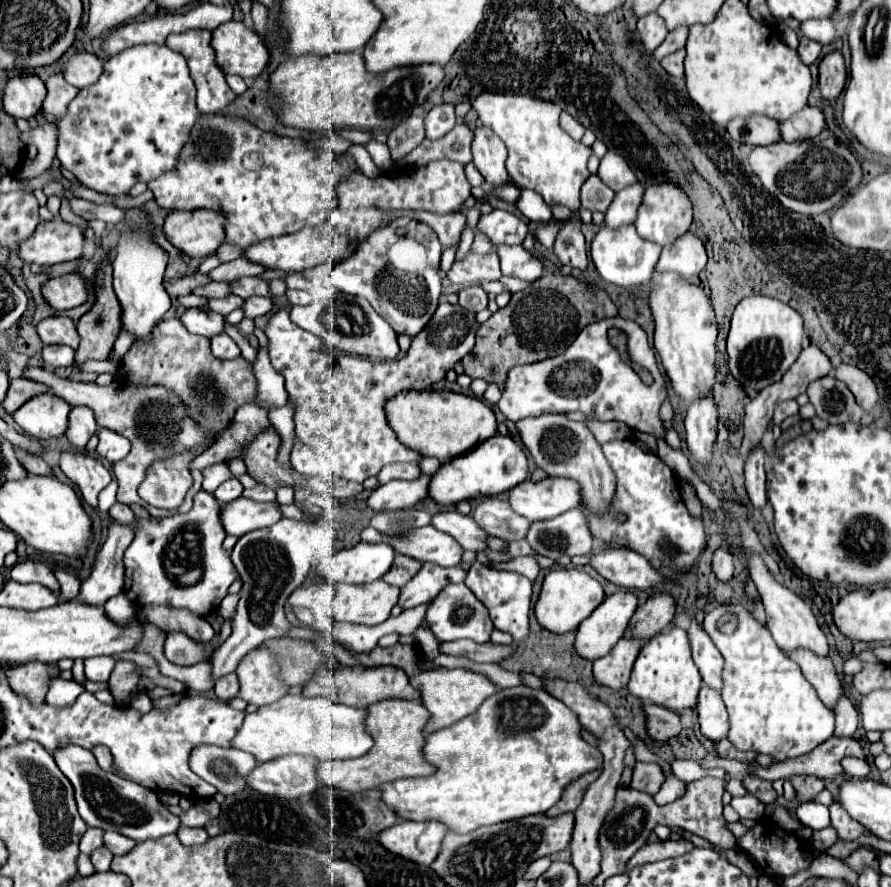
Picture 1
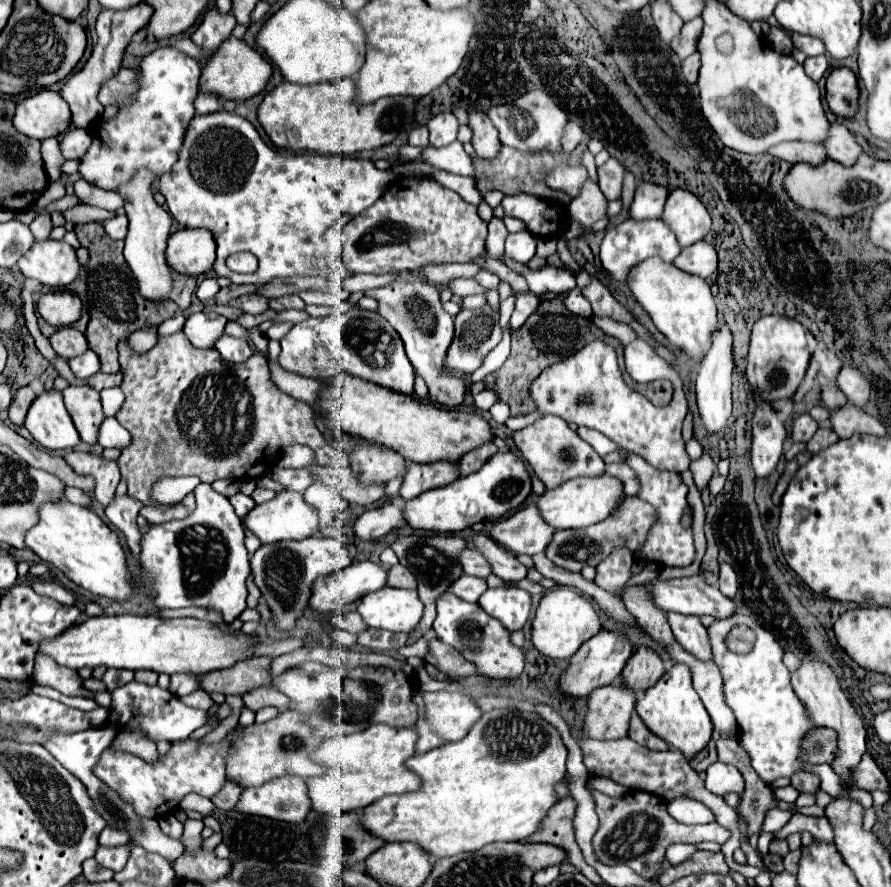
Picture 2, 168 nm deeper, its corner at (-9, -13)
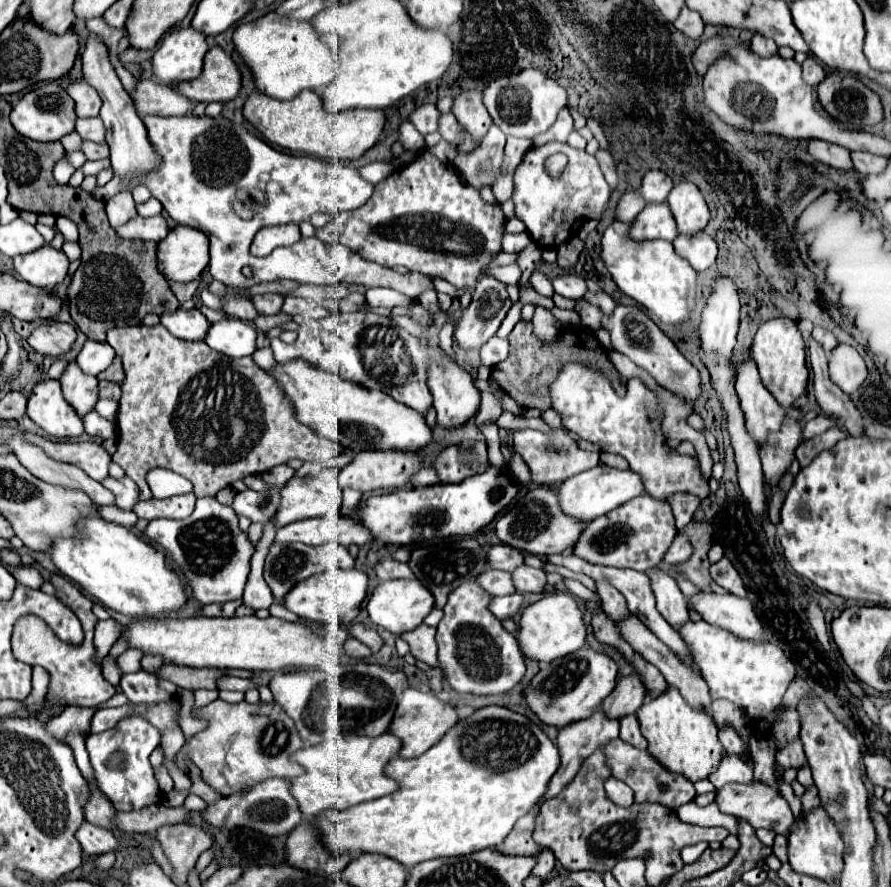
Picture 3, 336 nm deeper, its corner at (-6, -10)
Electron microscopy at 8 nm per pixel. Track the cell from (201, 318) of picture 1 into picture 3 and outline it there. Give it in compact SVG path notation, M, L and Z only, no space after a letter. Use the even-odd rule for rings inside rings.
M178 309L174 313L162 315L160 321L172 335L184 341L204 341L210 329L208 319L198 309L190 309L190 311Z

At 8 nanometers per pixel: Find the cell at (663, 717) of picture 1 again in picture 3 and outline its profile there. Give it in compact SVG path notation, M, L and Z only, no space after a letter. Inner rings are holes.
M626 715L626 717L620 719L620 739L634 745L634 747L638 747L638 749L648 747L648 741L642 737L638 719L634 715Z

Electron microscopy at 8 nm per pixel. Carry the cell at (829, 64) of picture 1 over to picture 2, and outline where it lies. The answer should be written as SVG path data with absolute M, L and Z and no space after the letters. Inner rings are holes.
M835 68L827 78L827 104L835 116L853 118L859 110L859 86L849 68Z

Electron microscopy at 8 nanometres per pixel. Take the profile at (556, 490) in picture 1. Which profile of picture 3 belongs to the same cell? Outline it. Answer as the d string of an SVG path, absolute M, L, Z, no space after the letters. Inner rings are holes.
M596 465L560 483L556 489L556 495L558 495L558 503L564 515L580 519L580 521L592 521L604 513L610 513L624 501L636 495L642 495L642 491L644 491L644 485L640 481L640 475L632 473L630 469L614 469L608 465Z

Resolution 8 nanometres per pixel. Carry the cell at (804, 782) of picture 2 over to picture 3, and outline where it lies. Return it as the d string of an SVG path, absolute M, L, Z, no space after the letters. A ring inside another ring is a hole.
M792 741L792 743L788 743L788 745L786 745L786 749L778 751L778 753L776 753L776 763L778 763L784 771L786 771L786 769L790 769L790 767L800 769L800 767L808 765L808 761L806 761L806 755L804 755L804 749L802 749L800 741Z

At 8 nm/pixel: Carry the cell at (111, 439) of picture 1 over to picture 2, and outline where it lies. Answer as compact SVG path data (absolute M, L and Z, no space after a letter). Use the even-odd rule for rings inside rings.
M105 418L101 428L99 428L97 442L103 448L119 448L121 450L131 442L131 436L115 418Z

